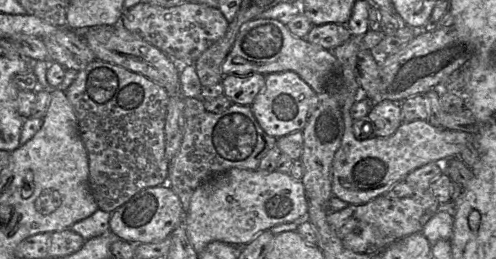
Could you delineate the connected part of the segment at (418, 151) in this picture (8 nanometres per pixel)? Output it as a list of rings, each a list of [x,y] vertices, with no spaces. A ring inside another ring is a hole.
[[[352,36],[348,41],[333,48],[343,82],[342,113],[345,130],[341,145],[335,153],[332,164],[332,193],[349,205],[361,205],[384,195],[411,171],[428,163],[442,162],[458,157],[470,145],[474,145],[474,134],[433,126],[427,120],[402,122],[396,132],[389,137],[372,137],[359,140],[353,132],[354,119],[351,108],[361,96],[355,62],[362,46],[361,36]]]

